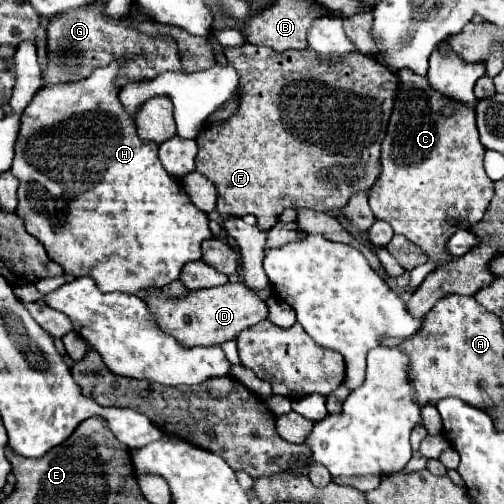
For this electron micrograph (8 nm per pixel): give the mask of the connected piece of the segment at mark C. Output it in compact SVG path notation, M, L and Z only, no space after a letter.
M398 70L398 92L394 110L382 142L382 172L370 192L370 208L378 220L392 226L394 234L406 236L418 244L428 258L444 262L450 256L444 252L448 238L458 230L468 230L474 222L482 220L484 210L494 194L494 182L486 176L482 166L484 146L478 140L474 128L474 108L462 102L438 94L426 76L418 76L412 70Z

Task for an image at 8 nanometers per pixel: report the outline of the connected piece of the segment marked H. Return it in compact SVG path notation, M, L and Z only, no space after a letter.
M124 58L118 60L118 62L112 62L110 66L94 68L92 74L84 80L50 84L50 86L44 86L42 90L38 90L38 94L34 96L34 100L30 102L30 106L26 106L26 110L22 114L22 126L20 126L20 134L18 134L18 142L16 142L16 156L14 156L14 164L12 164L10 172L20 180L16 214L24 220L26 230L38 242L42 242L48 256L64 268L66 276L72 276L72 278L92 276L92 278L96 278L96 284L100 286L100 290L138 294L140 290L162 288L162 286L170 284L172 280L178 280L184 264L192 262L192 260L198 260L202 256L200 254L200 244L204 240L210 240L212 232L210 232L210 226L208 226L208 222L210 222L208 214L204 214L202 210L198 210L190 202L190 198L188 198L182 182L178 182L178 178L170 178L170 174L166 174L166 168L158 160L156 142L142 140L136 132L134 118L130 118L130 114L126 114L126 110L122 110L122 104L118 102L120 88L116 84L116 76L118 76L118 70L120 70L122 62L124 62Z

